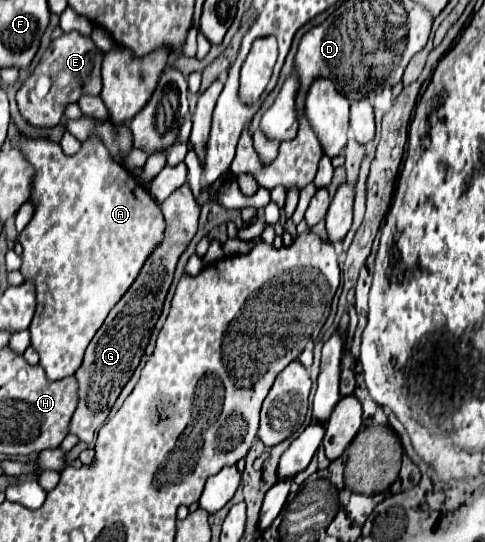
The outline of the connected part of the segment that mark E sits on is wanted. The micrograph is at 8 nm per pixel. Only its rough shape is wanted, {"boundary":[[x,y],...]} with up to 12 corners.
{"boundary":[[78,31],[50,43],[16,95],[36,127],[100,93],[104,53]]}

